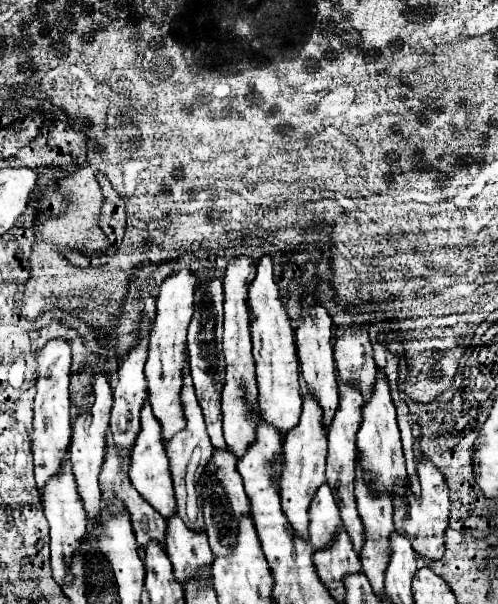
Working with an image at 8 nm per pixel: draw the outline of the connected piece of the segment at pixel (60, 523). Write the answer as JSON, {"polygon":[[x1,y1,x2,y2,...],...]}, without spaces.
{"polygon":[[64,457,60,465,60,473,56,473,52,479,46,481,42,489,42,505,44,505,44,515,50,523,50,549,52,549,52,575,58,585,62,585,68,579,68,563,74,553,74,547,82,541,86,535,86,511,82,505,82,497,78,497,78,487,74,481,74,473,70,469,70,461]]}

